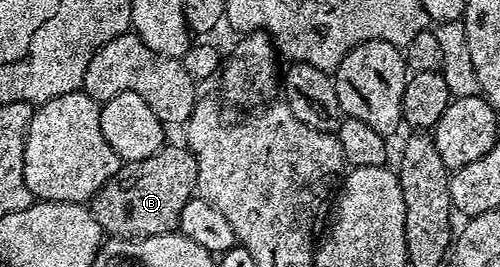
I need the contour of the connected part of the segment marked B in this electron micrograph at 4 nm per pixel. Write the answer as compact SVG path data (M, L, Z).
M164 146L159 149L157 154L153 154L149 158L141 158L140 160L128 160L119 168L111 177L104 179L101 183L97 194L89 201L89 207L93 218L97 218L97 226L103 228L104 233L111 238L122 238L125 240L137 240L145 236L163 236L167 232L175 232L179 226L179 219L181 218L181 210L185 210L185 202L189 202L192 196L196 195L195 183L197 182L197 166L195 165L195 156L191 153L191 149L186 146L180 148L170 148Z

